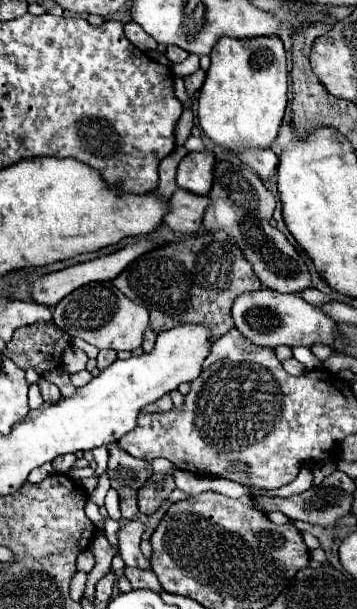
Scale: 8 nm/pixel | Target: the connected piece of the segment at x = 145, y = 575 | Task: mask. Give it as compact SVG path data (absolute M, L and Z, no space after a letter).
M126 567L124 571L126 571L128 581L132 583L132 589L150 589L150 591L156 591L156 593L162 591L162 585L160 585L160 581L158 581L158 577L154 575L152 569Z

